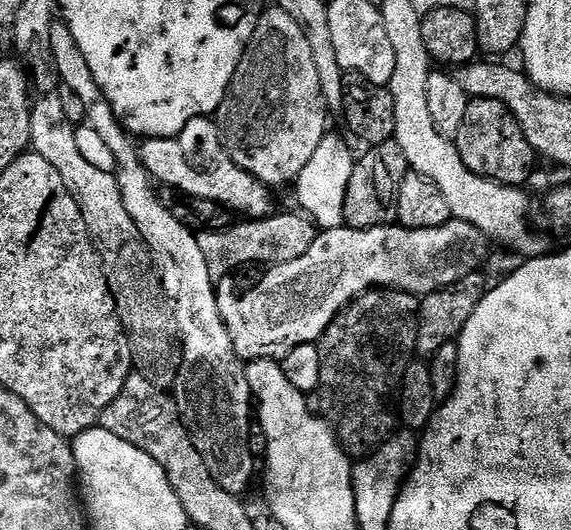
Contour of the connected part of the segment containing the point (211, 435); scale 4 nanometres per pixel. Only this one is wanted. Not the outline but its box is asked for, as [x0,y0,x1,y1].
[50,19,258,497]

